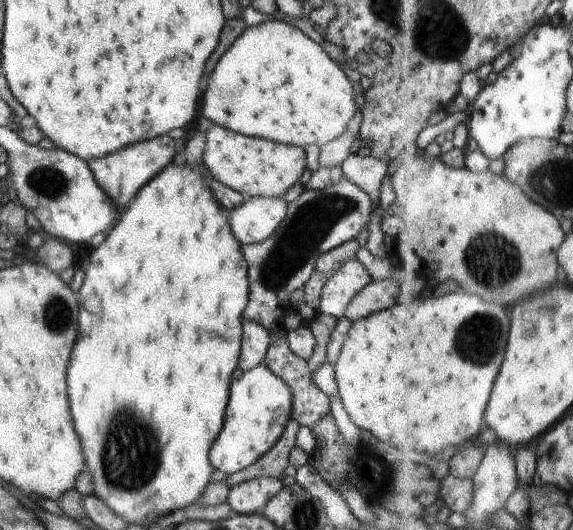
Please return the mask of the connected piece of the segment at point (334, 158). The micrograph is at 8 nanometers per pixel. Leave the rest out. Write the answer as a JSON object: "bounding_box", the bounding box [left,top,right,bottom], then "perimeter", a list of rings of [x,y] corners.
{"bounding_box":[319,93,362,168],"perimeter":[[[358,93],[358,108],[356,113],[352,116],[352,120],[348,122],[348,128],[342,136],[338,136],[330,142],[326,142],[320,148],[319,154],[319,166],[322,168],[334,168],[334,166],[341,166],[341,164],[348,158],[350,153],[350,148],[352,148],[352,142],[356,138],[356,134],[359,133],[360,124],[362,122],[362,111],[361,105],[361,93]]]}

